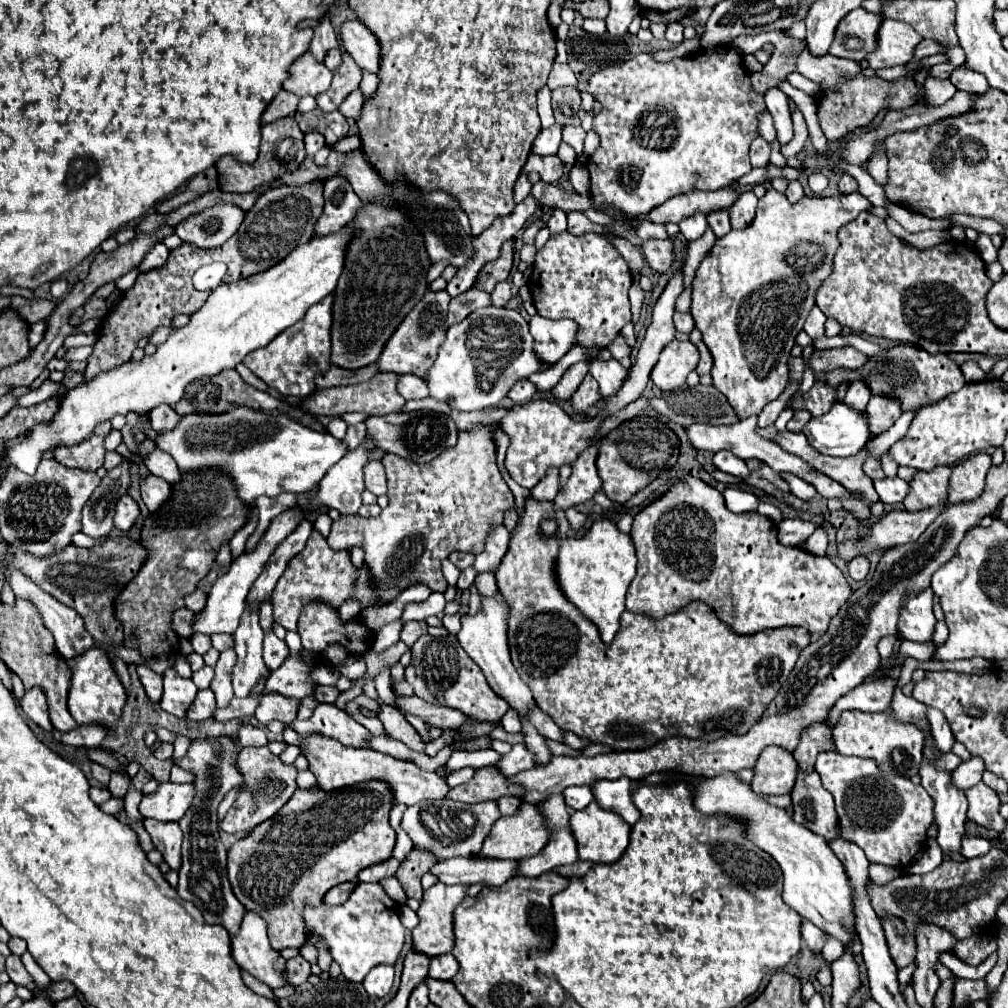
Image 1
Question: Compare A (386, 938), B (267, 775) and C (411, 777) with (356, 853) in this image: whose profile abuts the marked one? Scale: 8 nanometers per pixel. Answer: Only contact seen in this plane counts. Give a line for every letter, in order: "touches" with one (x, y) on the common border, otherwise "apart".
A: touches (303, 918)
B: touches (274, 814)
C: touches (358, 784)

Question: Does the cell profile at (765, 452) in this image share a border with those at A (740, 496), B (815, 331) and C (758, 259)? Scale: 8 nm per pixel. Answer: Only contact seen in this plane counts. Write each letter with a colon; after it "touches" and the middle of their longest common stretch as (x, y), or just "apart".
A: apart
B: apart
C: touches (749, 416)

